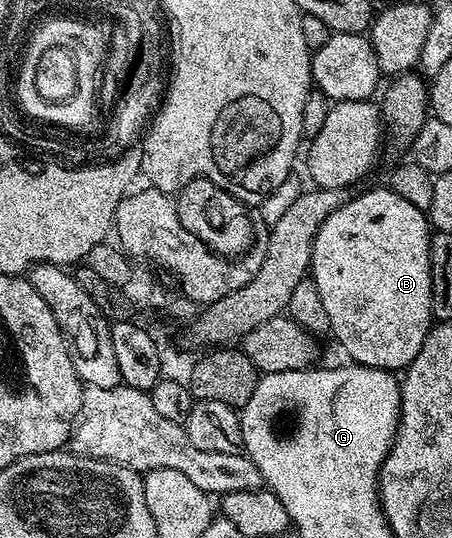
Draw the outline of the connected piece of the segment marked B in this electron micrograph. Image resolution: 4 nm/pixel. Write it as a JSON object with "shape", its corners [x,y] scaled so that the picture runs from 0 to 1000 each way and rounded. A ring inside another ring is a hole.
{"shape":[[[843,344],[836,355],[808,355],[801,362],[783,361],[701,429],[697,455],[692,457],[692,485],[688,491],[688,517],[692,528],[706,537],[706,552],[715,552],[715,574],[723,574],[728,613],[735,628],[754,636],[754,645],[774,662],[779,673],[801,682],[836,682],[850,690],[872,693],[894,691],[896,684],[918,671],[927,649],[936,649],[936,634],[945,626],[954,602],[960,599],[958,569],[954,567],[954,485],[949,483],[949,448],[954,442],[954,416],[942,394],[918,388],[909,374],[883,366],[883,359],[861,353],[858,346]]]}

